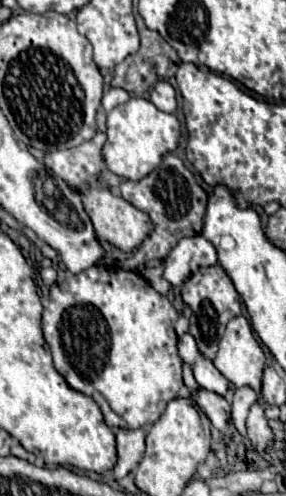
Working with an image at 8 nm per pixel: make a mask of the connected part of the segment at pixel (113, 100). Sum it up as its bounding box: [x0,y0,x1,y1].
[103,87,129,111]

